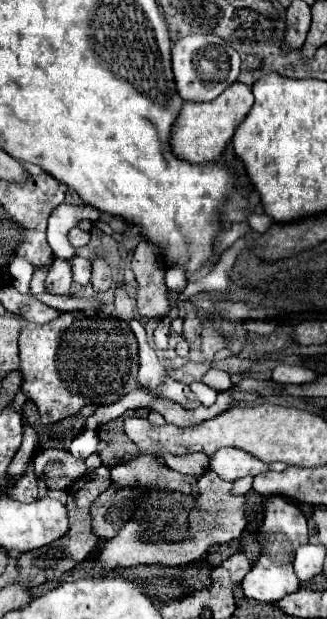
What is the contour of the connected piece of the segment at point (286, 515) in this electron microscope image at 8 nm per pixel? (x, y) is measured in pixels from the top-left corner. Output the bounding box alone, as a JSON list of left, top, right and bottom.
[241,497,307,603]

